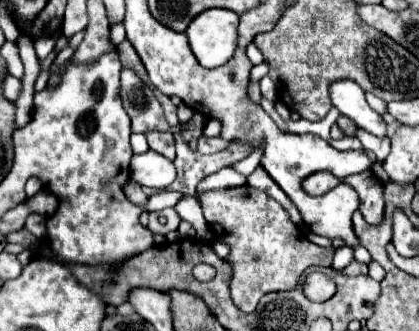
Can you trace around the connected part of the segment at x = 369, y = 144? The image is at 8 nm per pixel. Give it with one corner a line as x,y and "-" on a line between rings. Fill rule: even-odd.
360,127
356,129
356,137
364,145
364,149
376,153
378,161
384,161
388,157
388,153
390,153
390,139
388,137
374,137
374,135
370,135
368,131
364,131

